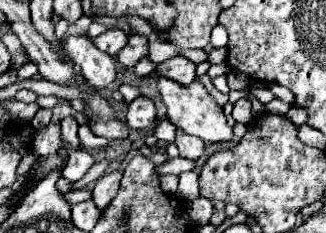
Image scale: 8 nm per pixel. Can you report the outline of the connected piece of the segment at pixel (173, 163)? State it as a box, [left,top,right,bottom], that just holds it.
[155,156,197,176]

